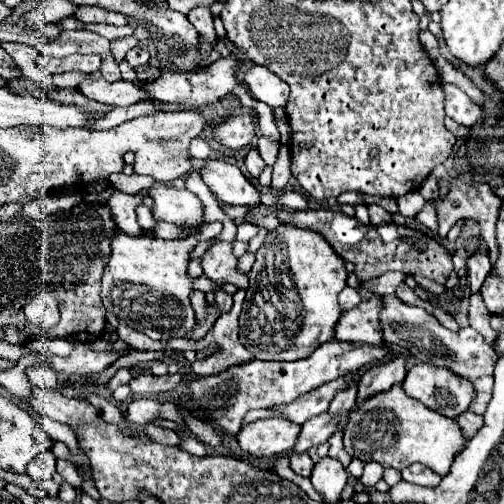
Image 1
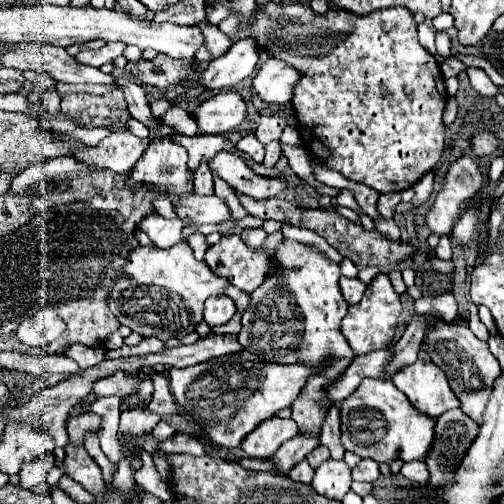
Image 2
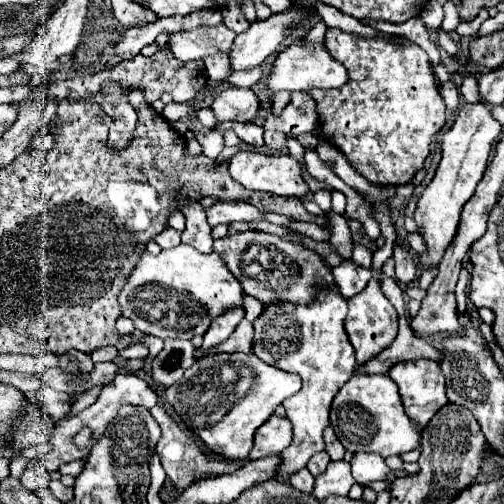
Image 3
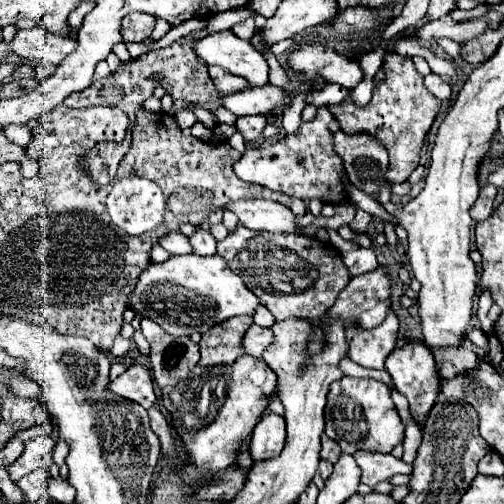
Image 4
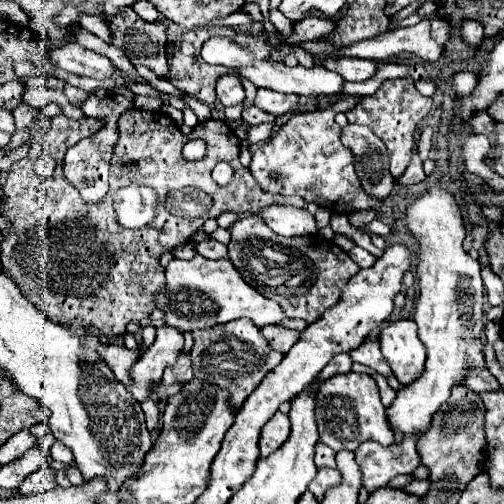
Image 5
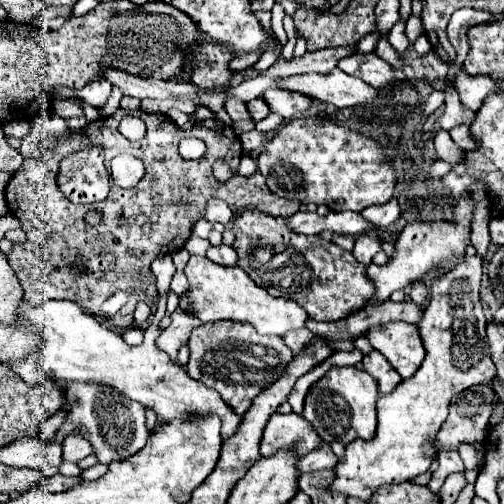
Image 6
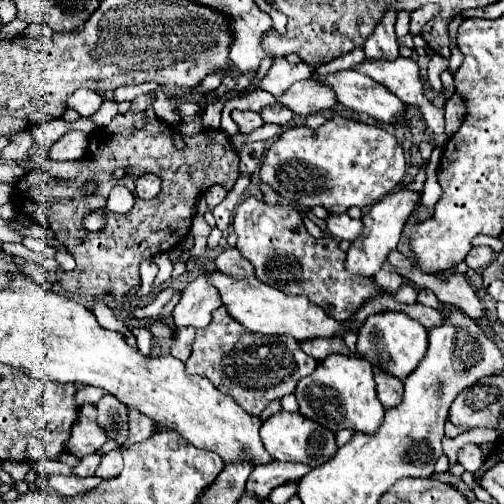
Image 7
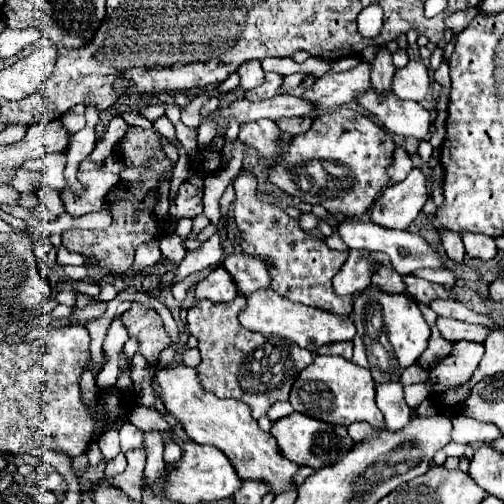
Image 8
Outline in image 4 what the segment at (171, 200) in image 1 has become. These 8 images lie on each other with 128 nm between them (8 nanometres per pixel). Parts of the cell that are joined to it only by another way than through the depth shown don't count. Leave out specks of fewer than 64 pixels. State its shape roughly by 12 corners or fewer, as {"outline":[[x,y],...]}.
{"outline":[[238,200],[226,210],[252,230],[290,234],[296,214],[274,200]]}

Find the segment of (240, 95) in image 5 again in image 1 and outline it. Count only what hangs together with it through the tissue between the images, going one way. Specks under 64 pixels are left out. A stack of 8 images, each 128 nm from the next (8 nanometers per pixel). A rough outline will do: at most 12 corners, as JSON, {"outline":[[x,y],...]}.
{"outline":[[194,8],[188,14],[202,42],[216,44],[212,14],[208,8]]}

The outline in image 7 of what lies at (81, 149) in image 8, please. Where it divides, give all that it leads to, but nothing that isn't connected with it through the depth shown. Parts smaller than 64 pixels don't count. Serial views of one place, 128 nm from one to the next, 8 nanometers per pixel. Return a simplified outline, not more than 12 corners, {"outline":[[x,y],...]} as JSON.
{"outline":[[76,90],[68,106],[81,117],[93,115],[102,98],[90,90]]}

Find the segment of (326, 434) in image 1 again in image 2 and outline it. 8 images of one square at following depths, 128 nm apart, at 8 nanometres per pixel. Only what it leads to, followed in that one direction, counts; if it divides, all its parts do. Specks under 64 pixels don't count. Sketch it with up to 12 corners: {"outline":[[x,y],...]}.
{"outline":[[298,434],[268,460],[276,474],[286,476],[306,458],[318,438]]}

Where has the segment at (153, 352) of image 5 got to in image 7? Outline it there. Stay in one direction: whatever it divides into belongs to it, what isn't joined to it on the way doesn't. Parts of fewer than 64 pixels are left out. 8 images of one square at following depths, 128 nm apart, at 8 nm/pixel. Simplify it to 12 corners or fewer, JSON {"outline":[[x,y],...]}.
{"outline":[[210,278],[186,286],[172,316],[178,326],[208,326],[222,306]]}

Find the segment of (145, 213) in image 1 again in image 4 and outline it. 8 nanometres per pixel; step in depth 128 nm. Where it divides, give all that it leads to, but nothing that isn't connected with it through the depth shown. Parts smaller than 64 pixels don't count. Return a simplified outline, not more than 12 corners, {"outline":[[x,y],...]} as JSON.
{"outline":[[180,232],[164,236],[160,246],[170,254],[194,254],[190,240]]}

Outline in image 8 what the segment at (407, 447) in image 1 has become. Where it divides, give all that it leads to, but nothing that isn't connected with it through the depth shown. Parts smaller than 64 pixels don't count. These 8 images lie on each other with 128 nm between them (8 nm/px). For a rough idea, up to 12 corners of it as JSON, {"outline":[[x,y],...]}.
{"outline":[[314,356],[290,404],[306,416],[382,426],[374,380],[344,358]]}

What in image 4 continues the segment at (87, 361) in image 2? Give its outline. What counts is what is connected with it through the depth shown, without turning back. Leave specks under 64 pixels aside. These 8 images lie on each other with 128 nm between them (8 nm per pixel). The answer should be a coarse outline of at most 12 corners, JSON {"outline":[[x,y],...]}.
{"outline":[[118,336],[110,354],[124,356],[132,346],[132,340]]}

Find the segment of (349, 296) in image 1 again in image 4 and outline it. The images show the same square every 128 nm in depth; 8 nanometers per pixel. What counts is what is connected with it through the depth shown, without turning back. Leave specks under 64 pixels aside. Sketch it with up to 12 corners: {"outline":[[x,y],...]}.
{"outline":[[368,248],[344,254],[350,276],[378,268],[376,254]]}

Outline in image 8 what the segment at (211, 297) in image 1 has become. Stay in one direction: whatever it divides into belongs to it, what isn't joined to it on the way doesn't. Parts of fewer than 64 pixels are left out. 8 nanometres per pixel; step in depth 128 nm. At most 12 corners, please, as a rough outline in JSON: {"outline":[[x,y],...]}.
{"outline":[[242,294],[196,300],[202,388],[258,420],[314,354],[238,322]]}

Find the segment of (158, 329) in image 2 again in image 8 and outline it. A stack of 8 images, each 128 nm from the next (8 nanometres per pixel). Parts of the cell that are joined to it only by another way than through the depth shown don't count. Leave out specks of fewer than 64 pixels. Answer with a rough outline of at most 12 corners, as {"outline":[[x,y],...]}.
{"outline":[[248,296],[240,324],[314,354],[356,334],[350,316]]}

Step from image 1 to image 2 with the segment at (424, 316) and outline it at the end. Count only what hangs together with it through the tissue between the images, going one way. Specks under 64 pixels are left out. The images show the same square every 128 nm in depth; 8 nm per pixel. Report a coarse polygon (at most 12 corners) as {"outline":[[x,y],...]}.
{"outline":[[438,322],[426,352],[478,424],[498,360],[466,326]]}

